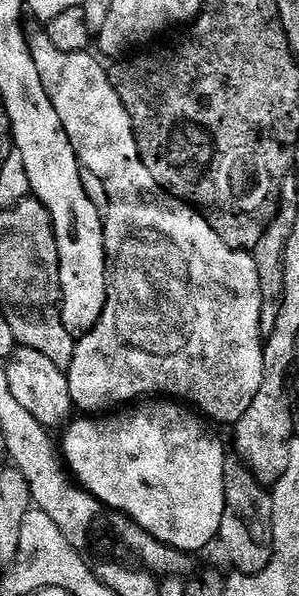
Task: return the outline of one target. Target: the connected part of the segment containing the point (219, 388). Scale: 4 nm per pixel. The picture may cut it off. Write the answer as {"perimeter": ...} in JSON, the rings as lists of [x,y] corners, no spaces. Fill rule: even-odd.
{"perimeter":[[[42,26],[30,28],[27,44],[33,53],[33,62],[37,64],[37,73],[41,73],[41,85],[45,85],[45,93],[49,93],[49,101],[53,101],[53,109],[57,109],[57,117],[61,117],[61,125],[73,145],[75,156],[79,158],[80,168],[93,173],[96,177],[101,177],[101,185],[105,185],[105,193],[109,197],[109,205],[103,221],[105,253],[107,254],[107,300],[103,316],[99,318],[97,325],[88,335],[82,336],[76,342],[71,364],[65,368],[72,404],[78,410],[80,407],[83,410],[80,412],[83,413],[107,413],[112,409],[119,409],[124,405],[146,400],[143,399],[146,395],[155,395],[151,397],[170,397],[172,400],[190,405],[200,416],[206,417],[212,424],[234,425],[239,423],[241,417],[245,417],[245,409],[249,409],[249,405],[253,405],[253,397],[257,397],[257,389],[261,389],[265,373],[265,361],[263,360],[265,335],[261,331],[261,279],[257,273],[254,254],[235,251],[229,245],[225,245],[225,241],[221,241],[221,237],[217,237],[217,233],[211,228],[209,221],[202,213],[184,203],[183,200],[175,198],[174,195],[167,194],[156,185],[152,175],[149,174],[149,169],[145,169],[145,165],[141,161],[135,134],[129,121],[129,113],[125,113],[125,105],[121,105],[121,97],[117,97],[117,93],[113,89],[108,68],[106,66],[103,68],[98,63],[100,60],[94,54],[91,56],[91,53],[87,51],[61,53],[61,49],[57,49],[57,45],[53,45],[53,41],[49,41],[46,30]]]}

